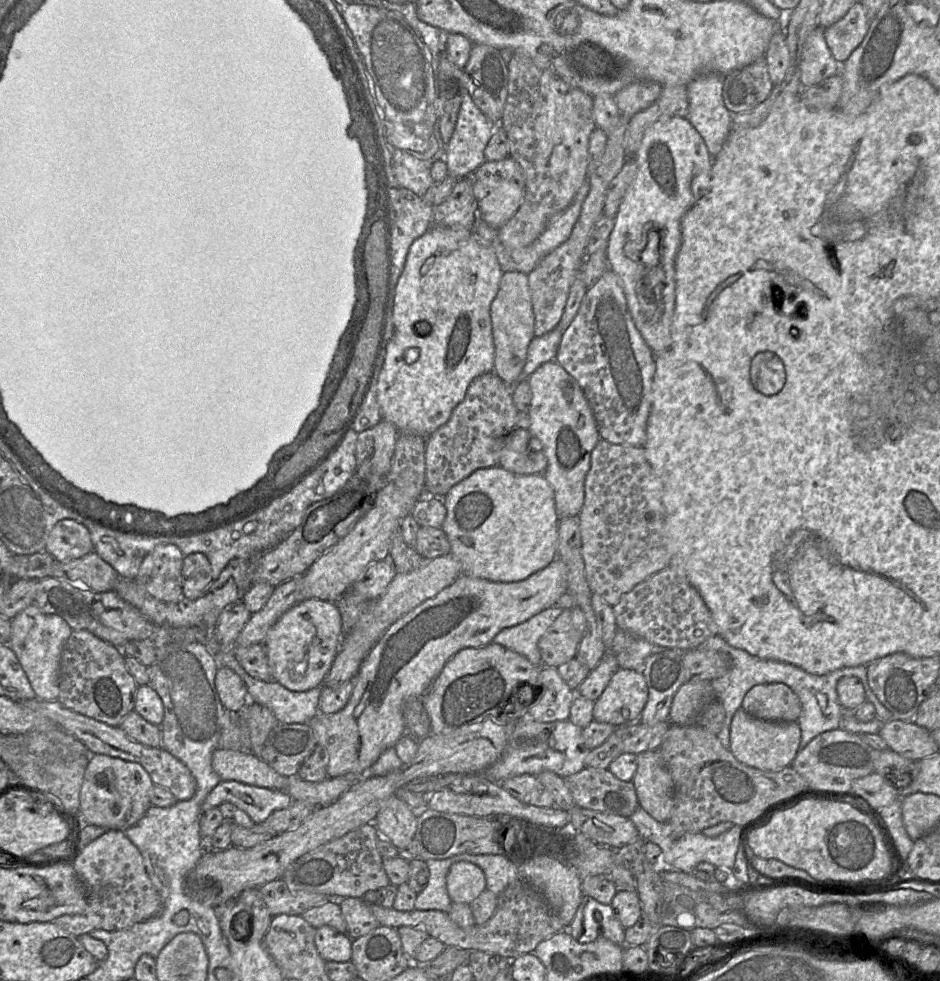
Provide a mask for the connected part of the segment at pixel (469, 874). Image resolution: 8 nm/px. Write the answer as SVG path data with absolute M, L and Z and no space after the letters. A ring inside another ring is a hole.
M460 861L450 867L446 885L452 902L471 904L486 889L486 878L479 866Z

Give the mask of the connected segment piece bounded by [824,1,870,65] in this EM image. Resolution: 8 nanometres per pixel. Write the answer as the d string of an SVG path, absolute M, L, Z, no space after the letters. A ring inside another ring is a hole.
M856 1L840 20L824 29L826 43L840 65L861 44L869 24L864 6Z

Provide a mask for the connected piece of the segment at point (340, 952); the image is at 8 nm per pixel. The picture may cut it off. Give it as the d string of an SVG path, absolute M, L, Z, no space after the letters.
M324 925L315 929L315 946L325 962L351 961L352 939L336 929Z

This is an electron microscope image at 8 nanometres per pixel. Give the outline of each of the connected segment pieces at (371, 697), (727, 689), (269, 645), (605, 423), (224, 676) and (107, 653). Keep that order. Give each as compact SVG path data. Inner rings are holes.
M555 558L543 569L517 582L494 582L461 574L434 597L401 616L384 632L362 662L354 678L354 689L346 706L333 714L318 712L308 722L317 745L325 747L329 753L328 777L366 776L379 756L386 749L394 747L407 732L402 714L405 700L423 697L447 661L458 651L488 645L502 629L525 622L541 611L555 606L561 596L567 592L567 574L567 567L559 558Z
M718 635L708 638L695 649L707 649L725 653L729 659L730 666L727 672L716 679L710 680L714 691L714 699L718 699L725 710L725 718L717 737L722 746L726 749L730 748L730 725L734 714L738 709L740 709L745 694L753 686L760 684L786 684L800 699L802 711L797 722L801 730L801 740L798 751L804 749L806 745L817 735L841 727L842 706L837 696L837 683L843 677L858 678L863 685L866 699L875 707L875 718L882 722L888 722L891 720L891 713L878 700L868 684L867 665L841 668L825 675L813 675L792 664L761 659L753 656L744 650L730 646Z
M310 598L287 610L262 642L272 679L288 690L304 692L324 684L343 641L342 619L335 602Z
M608 270L587 289L554 360L583 390L601 439L643 447L652 405L654 358L632 320L619 278Z
M226 666L218 667L215 688L222 705L231 713L237 712L249 701L242 679Z
M72 630L63 645L59 666L59 696L57 700L63 706L107 725L119 726L123 717L134 708L137 687L137 683L127 670L120 648L96 637L88 630Z

